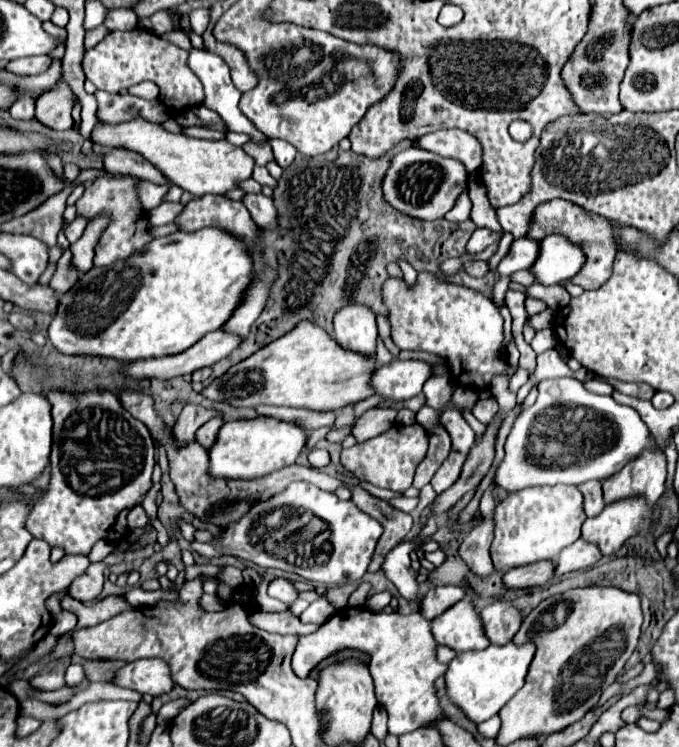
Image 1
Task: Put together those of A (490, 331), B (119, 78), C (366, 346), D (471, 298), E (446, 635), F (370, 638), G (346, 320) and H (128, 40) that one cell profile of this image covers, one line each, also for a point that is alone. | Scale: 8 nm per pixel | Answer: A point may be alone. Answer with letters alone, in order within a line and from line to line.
A D
B H
C G
E
F

